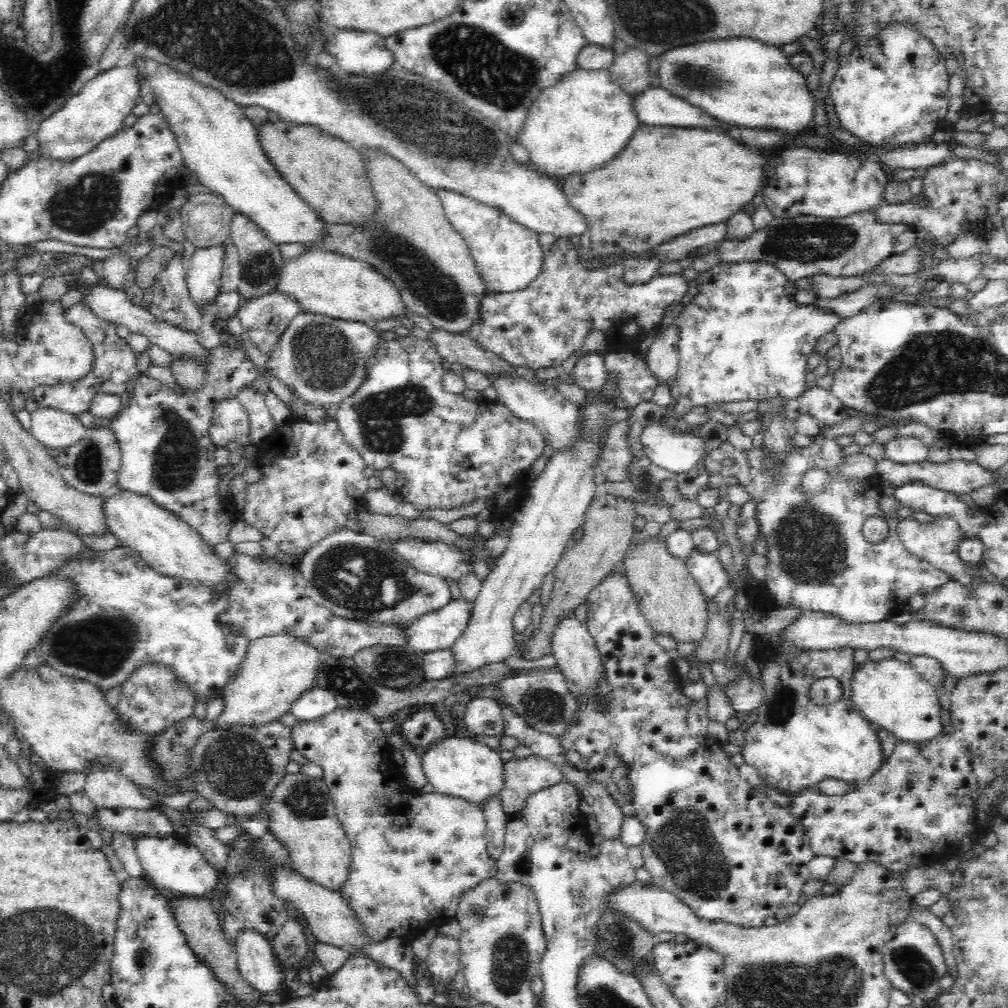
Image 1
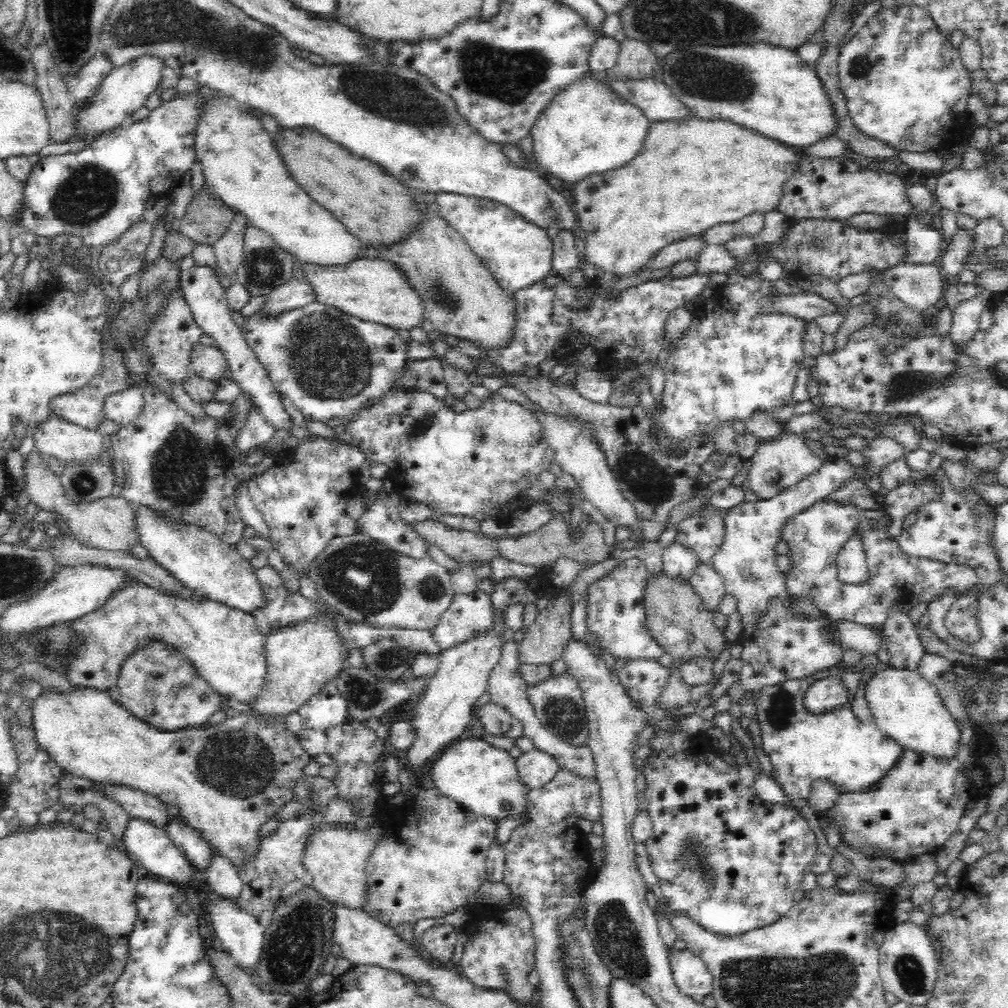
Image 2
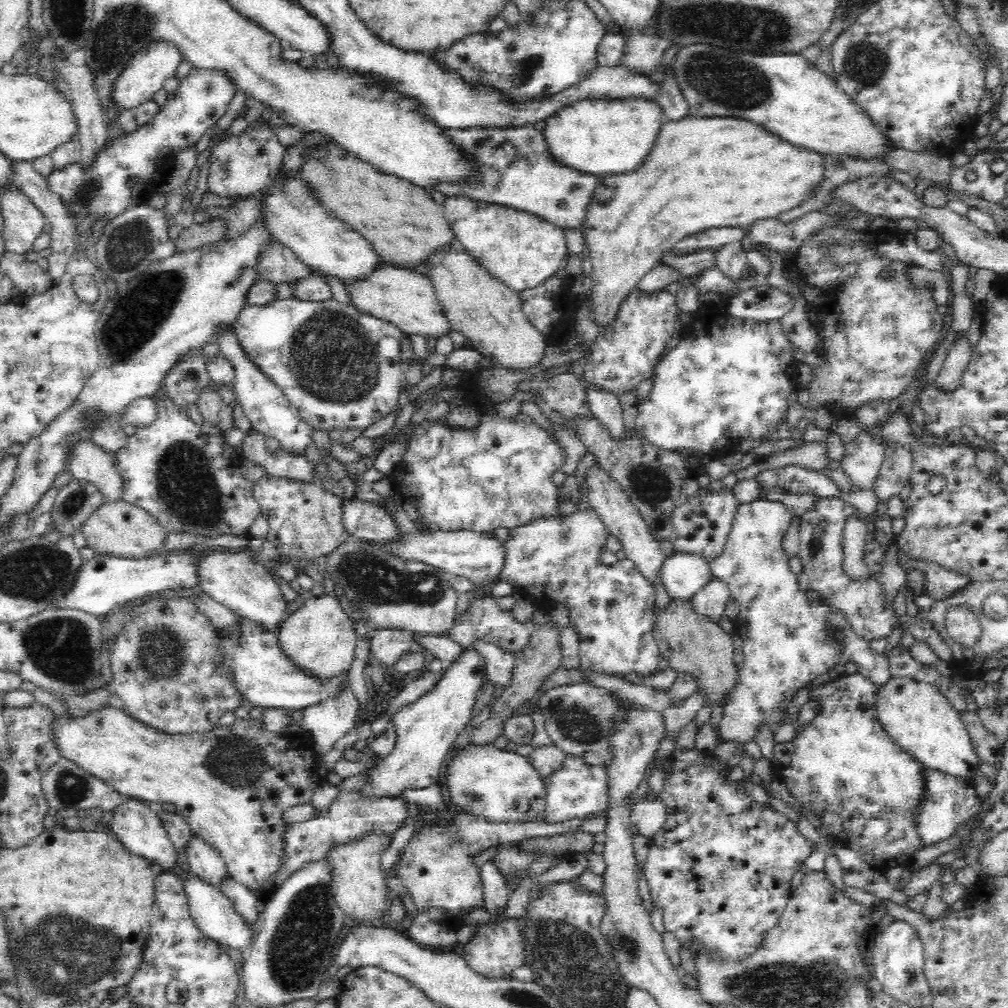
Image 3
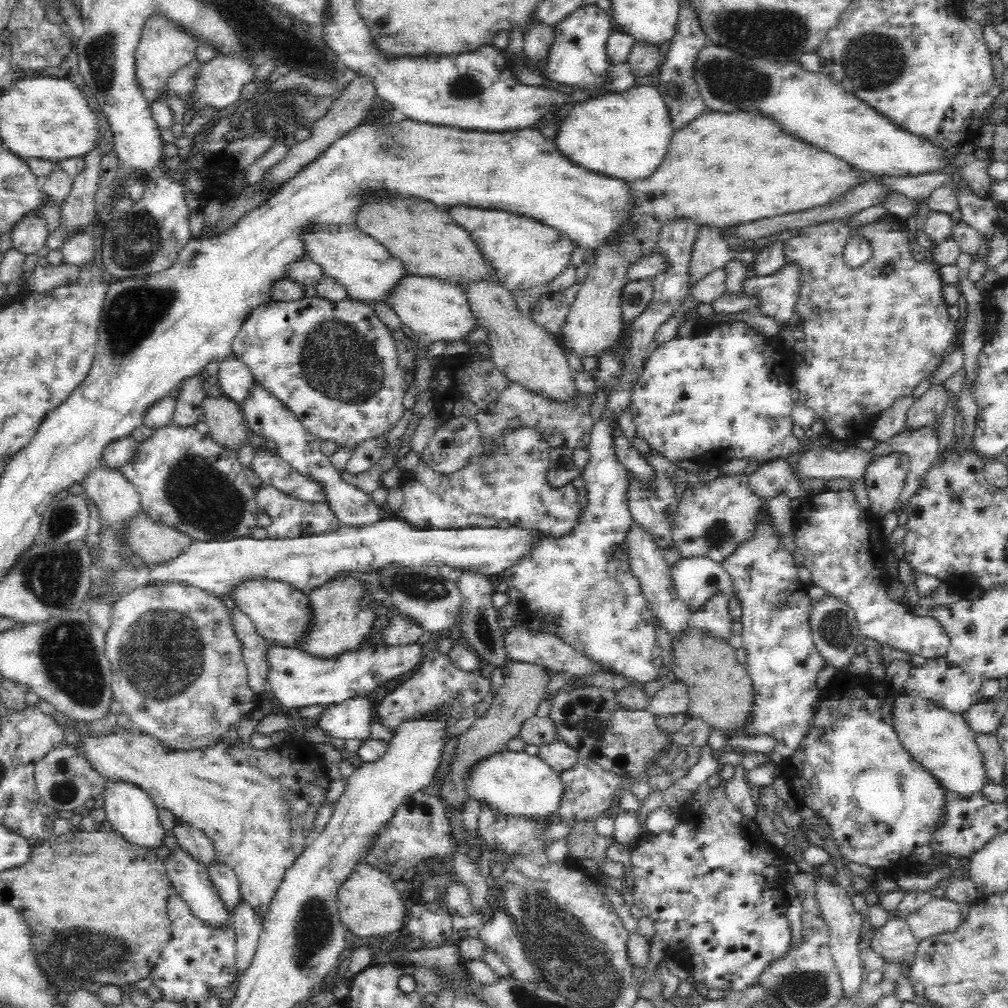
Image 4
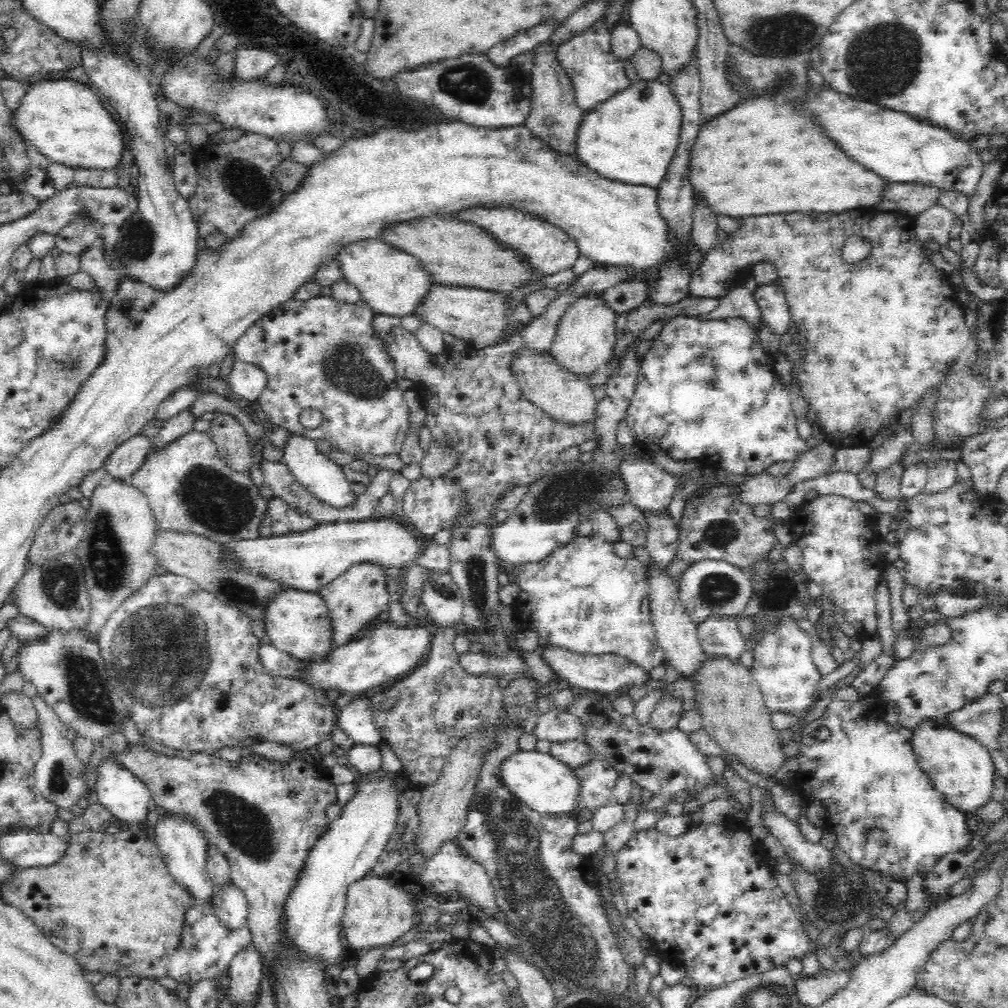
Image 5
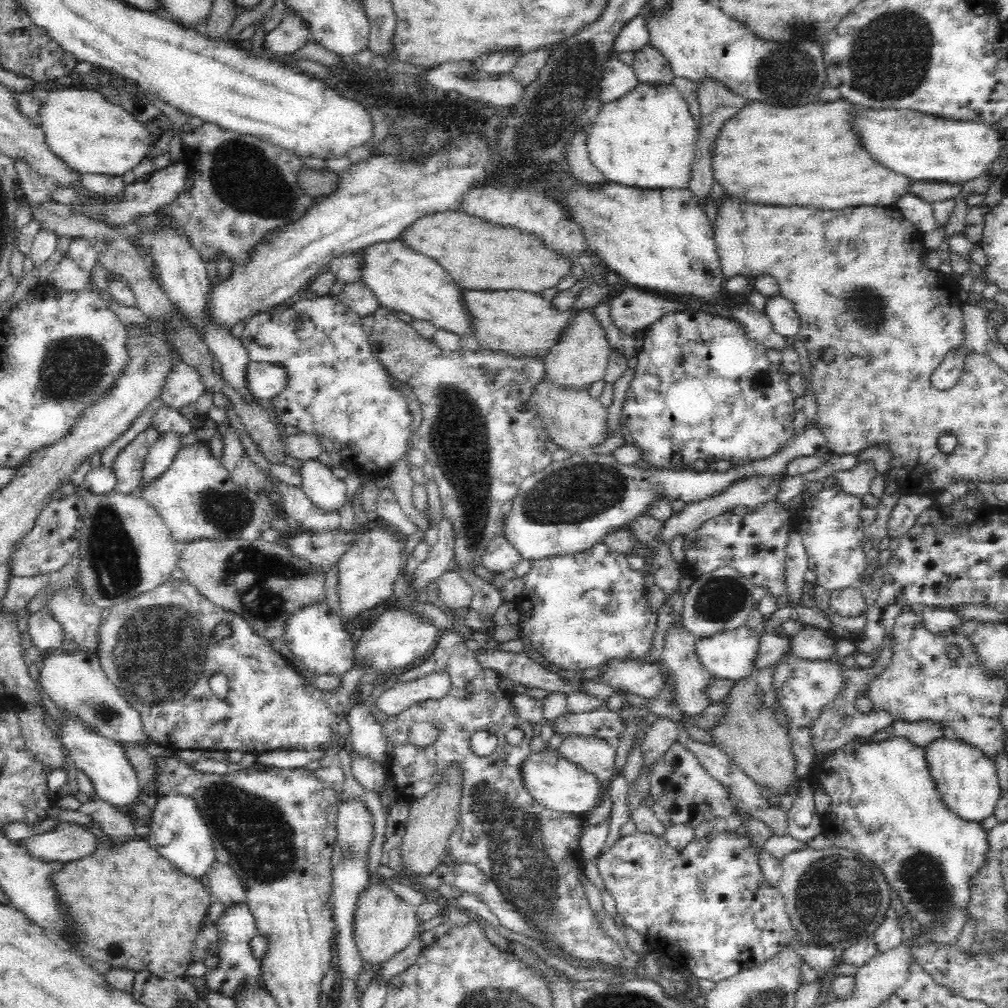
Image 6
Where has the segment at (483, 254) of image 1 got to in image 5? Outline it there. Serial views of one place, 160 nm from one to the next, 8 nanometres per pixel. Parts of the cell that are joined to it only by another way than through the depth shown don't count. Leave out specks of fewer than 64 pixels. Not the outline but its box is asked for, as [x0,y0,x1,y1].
[458,207,579,275]

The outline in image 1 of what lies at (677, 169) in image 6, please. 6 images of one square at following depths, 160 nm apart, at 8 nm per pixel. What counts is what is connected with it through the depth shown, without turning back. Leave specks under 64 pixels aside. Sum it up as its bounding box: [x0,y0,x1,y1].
[521,68,640,180]

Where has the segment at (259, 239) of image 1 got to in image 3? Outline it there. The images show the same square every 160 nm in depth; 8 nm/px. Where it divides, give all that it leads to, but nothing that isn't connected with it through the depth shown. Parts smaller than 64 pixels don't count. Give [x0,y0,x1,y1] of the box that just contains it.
[258,242,314,283]

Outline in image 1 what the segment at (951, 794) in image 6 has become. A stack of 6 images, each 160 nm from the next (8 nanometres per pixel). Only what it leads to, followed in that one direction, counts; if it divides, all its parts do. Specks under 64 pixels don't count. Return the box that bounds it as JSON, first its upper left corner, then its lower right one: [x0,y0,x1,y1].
[851,658,943,745]

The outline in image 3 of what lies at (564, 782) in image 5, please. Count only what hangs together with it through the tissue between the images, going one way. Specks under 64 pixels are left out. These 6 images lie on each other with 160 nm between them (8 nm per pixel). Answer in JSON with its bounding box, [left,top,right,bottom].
[442,744,548,823]

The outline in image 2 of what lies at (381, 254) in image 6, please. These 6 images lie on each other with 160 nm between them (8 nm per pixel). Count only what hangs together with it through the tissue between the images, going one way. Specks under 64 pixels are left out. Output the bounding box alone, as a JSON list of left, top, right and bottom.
[195,89,365,282]

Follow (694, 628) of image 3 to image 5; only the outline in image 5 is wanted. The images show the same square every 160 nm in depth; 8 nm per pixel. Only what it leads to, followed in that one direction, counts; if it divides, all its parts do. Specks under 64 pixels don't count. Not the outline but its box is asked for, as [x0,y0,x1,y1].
[692,658,788,778]

